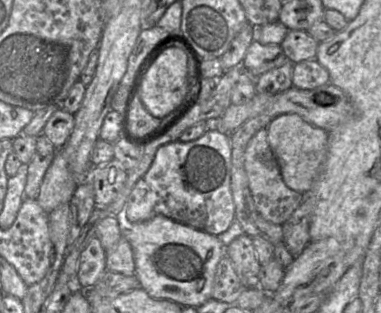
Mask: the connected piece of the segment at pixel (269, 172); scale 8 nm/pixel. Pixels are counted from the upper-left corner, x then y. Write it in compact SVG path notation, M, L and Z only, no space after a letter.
M266 128L257 131L248 142L244 153L244 168L257 212L266 221L282 225L300 205L304 194L288 188L284 183L278 163L268 143Z

